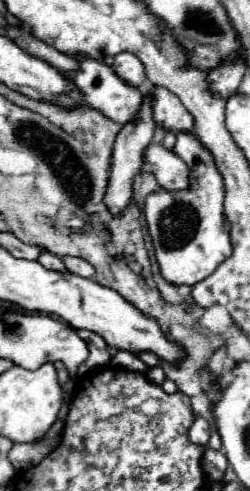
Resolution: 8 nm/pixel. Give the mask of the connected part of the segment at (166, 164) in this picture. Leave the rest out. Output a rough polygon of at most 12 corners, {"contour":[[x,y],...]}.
{"contour":[[150,145],[144,161],[154,163],[160,187],[190,189],[188,165],[162,145]]}

